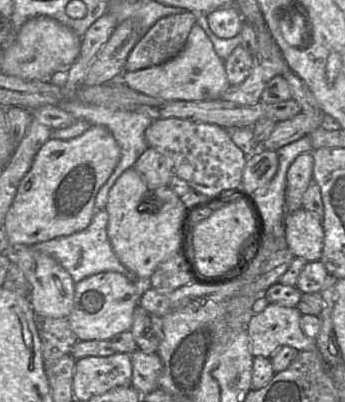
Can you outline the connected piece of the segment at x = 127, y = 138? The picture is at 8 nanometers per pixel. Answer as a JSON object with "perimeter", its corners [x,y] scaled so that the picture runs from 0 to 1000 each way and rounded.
{"perimeter":[[[194,236],[191,244],[168,259],[183,274],[203,281],[217,296],[241,296],[261,313],[304,313],[328,336],[348,368],[348,396],[313,448],[290,465],[275,490],[275,525],[304,520],[313,498],[313,483],[345,438],[371,418],[386,415],[403,388],[429,368],[417,328],[441,306],[443,296],[420,281],[357,276],[319,271],[290,261],[255,259],[217,244],[217,236]]]}

